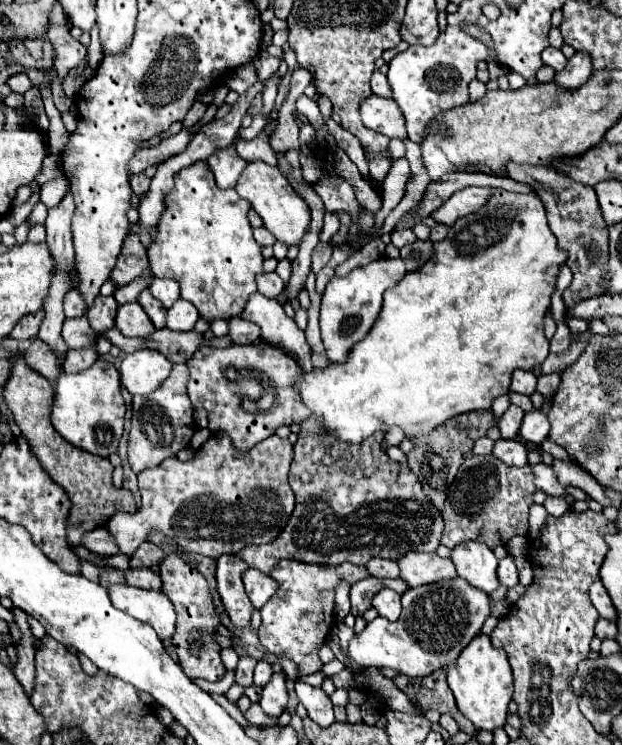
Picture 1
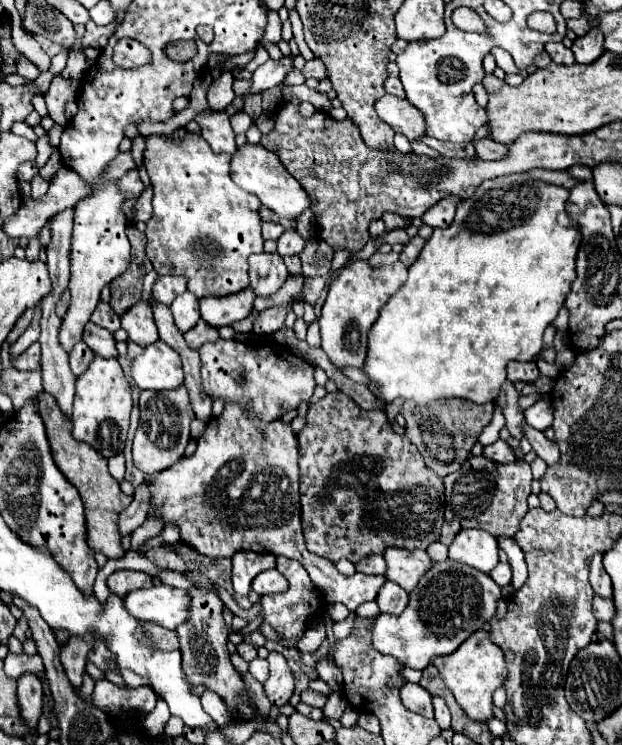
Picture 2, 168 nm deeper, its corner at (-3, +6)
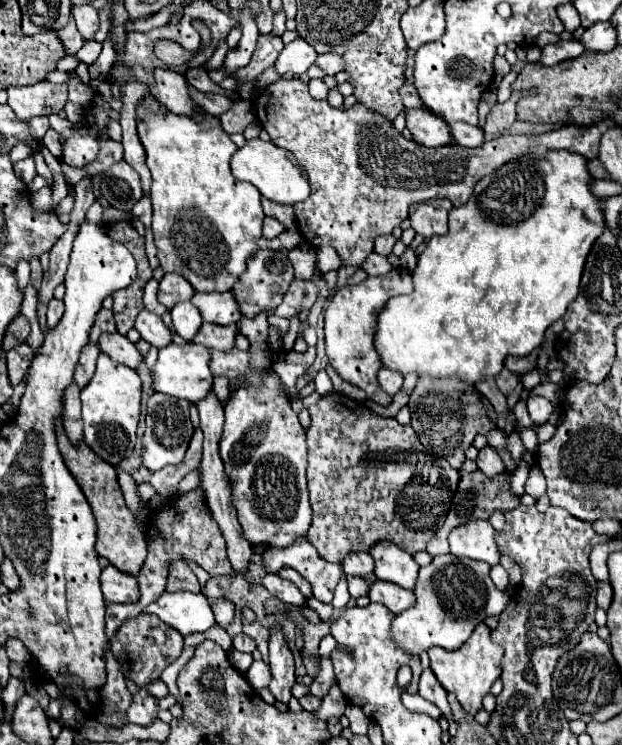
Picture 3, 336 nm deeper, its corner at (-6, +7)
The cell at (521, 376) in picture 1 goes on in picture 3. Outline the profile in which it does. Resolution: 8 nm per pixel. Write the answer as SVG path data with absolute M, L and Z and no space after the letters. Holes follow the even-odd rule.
M535 354L525 356L525 358L515 358L515 356L507 356L505 358L505 368L509 368L515 374L525 374L529 370L535 368Z

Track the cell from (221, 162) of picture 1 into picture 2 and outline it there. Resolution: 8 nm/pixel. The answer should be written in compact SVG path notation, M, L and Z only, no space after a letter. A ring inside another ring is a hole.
M224 111L204 113L198 115L196 121L202 127L202 137L210 143L214 153L228 153L234 155L238 151L236 145L236 133L230 127L230 117Z

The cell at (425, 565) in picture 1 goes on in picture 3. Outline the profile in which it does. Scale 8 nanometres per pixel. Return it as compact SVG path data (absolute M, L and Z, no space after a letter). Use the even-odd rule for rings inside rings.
M387 540L377 542L369 550L369 554L375 560L373 572L379 580L395 582L407 590L413 590L419 566L411 554L407 554L405 550L399 550L399 546L395 546L393 542L387 542Z

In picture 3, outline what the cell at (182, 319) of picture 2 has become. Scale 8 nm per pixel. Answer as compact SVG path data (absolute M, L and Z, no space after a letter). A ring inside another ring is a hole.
M181 302L179 306L173 306L171 316L173 316L173 326L175 326L177 334L187 342L191 342L195 338L195 334L199 332L199 328L203 324L199 310L191 302Z

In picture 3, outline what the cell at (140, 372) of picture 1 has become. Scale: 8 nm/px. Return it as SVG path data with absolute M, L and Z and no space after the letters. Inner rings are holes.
M195 342L171 344L159 350L159 358L155 364L155 374L153 374L155 392L163 392L179 400L189 400L191 404L201 402L213 390L213 374L211 374L209 362L211 362L211 350Z

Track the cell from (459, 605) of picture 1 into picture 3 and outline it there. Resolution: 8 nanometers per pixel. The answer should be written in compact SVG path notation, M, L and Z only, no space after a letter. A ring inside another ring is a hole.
M443 554L423 566L415 584L415 606L393 620L391 630L397 646L403 646L403 650L411 654L419 654L433 646L457 650L479 622L487 616L499 616L507 606L507 592L497 590L489 578L489 568L487 562L457 558L453 554Z

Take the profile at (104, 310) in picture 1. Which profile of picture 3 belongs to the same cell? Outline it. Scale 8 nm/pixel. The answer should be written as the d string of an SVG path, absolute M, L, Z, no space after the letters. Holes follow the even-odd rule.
M99 310L97 318L95 318L95 324L93 324L93 330L91 330L91 336L89 336L89 342L97 344L97 338L103 332L115 332L115 320L113 320L111 310Z

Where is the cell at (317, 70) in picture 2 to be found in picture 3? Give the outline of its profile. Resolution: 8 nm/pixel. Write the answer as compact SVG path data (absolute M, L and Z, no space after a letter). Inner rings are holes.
M321 54L321 56L317 56L315 64L325 74L337 74L337 72L345 70L345 62L343 62L343 58L339 58L339 54Z

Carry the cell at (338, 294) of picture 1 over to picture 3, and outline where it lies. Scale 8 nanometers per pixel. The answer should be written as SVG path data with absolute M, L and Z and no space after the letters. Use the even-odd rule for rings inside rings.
M393 268L383 276L369 276L357 286L339 288L325 310L325 346L329 364L345 382L359 386L371 400L375 400L381 406L389 406L393 398L387 392L383 392L377 382L377 372L383 368L381 356L373 340L377 332L377 316L389 298L409 294L411 290L411 272L407 268Z

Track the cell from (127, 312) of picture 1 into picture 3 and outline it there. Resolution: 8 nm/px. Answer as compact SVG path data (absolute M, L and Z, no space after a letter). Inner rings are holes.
M147 310L139 312L139 316L135 320L135 330L141 334L141 338L145 342L155 346L157 350L161 350L161 348L171 344L169 328L163 324L163 320L157 314L151 314Z

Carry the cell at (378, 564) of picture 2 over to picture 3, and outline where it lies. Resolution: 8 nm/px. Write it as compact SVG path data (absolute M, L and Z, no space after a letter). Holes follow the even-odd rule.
M351 552L341 562L347 576L367 576L373 572L373 558L367 552Z

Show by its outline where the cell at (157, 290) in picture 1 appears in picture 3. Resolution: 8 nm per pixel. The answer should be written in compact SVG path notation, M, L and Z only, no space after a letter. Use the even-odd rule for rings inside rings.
M165 274L159 282L159 292L157 292L157 300L167 306L169 310L185 300L191 300L191 296L195 294L193 286L179 274Z

